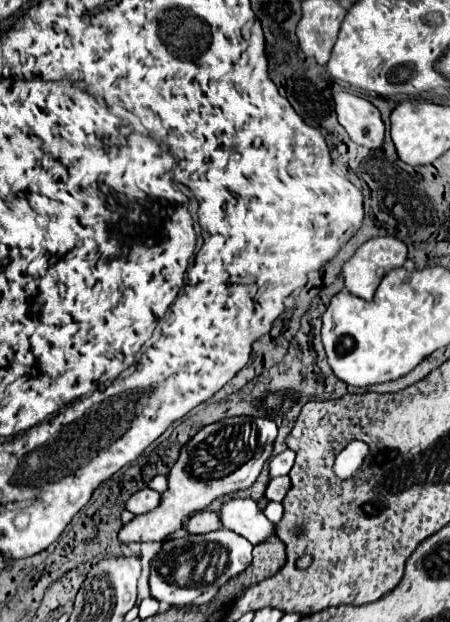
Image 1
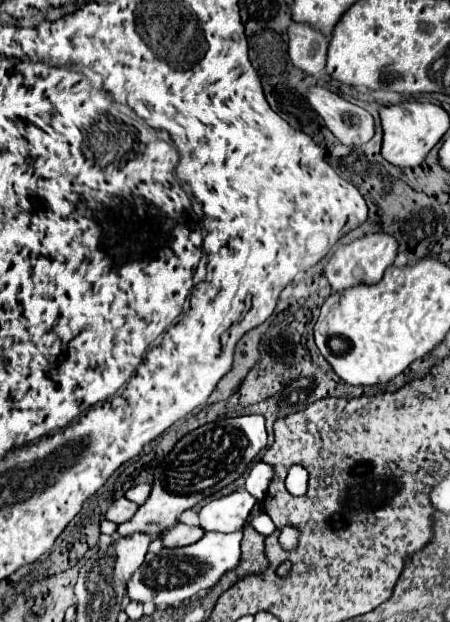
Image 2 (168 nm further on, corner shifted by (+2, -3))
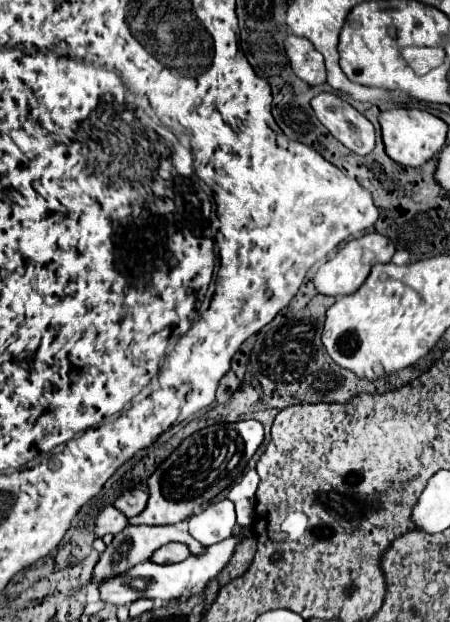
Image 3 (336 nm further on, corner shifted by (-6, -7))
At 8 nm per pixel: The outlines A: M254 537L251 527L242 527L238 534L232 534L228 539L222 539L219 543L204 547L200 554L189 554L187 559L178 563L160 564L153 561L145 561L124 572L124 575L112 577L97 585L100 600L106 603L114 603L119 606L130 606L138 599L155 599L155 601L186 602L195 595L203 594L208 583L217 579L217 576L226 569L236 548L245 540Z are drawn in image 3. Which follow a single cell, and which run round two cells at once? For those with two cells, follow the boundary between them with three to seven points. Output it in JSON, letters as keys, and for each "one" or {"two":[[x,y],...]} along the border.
{"A":"one"}

